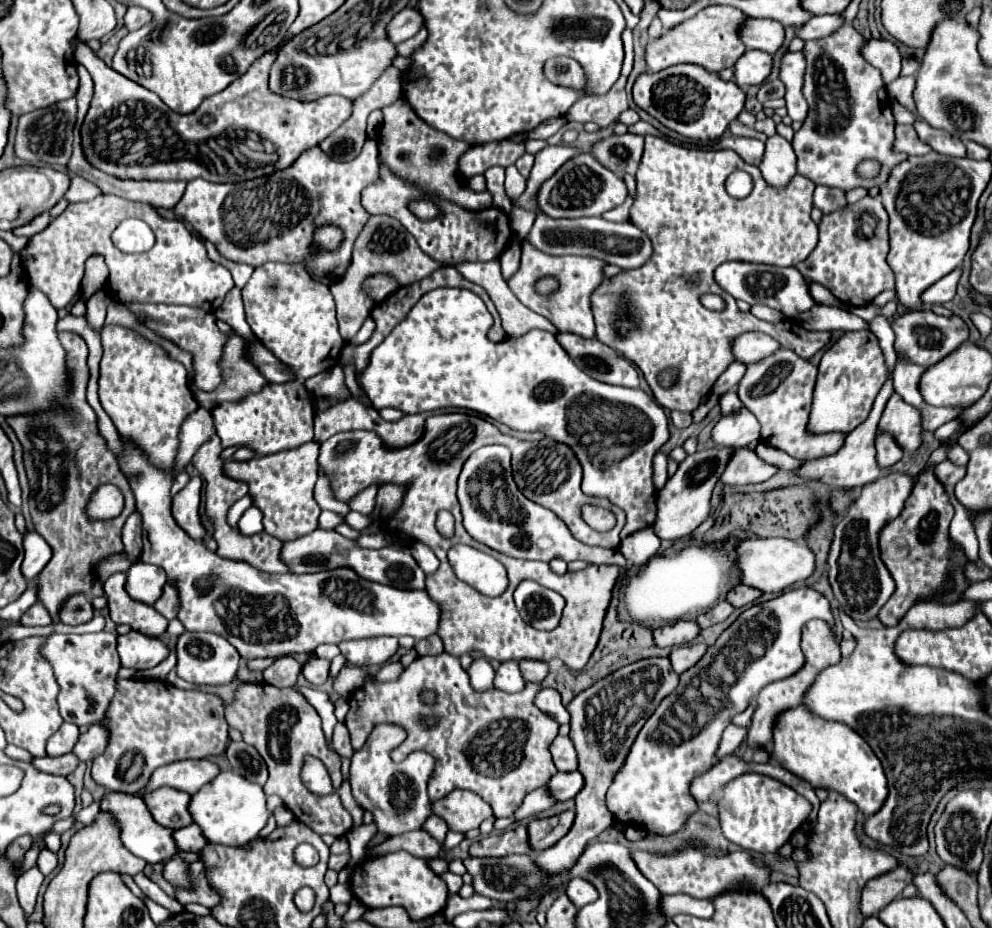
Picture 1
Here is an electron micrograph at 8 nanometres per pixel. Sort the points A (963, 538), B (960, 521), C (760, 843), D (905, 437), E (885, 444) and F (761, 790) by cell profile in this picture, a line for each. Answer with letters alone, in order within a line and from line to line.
A B
C F
D
E

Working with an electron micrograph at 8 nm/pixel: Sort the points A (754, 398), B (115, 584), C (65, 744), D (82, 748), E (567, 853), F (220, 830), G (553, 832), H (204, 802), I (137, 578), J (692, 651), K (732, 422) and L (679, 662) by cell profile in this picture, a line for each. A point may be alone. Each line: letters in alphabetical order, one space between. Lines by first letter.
A
B
C
D
E
F H
G
I
J L
K

